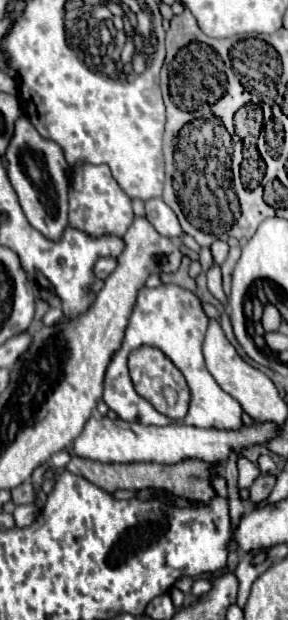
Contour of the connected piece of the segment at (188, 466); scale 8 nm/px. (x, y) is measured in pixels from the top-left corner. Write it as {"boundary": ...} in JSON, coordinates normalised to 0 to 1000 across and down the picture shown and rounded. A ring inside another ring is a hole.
{"boundary":[[[253,735],[240,745],[240,761],[295,768],[309,777],[337,781],[344,787],[372,794],[399,794],[413,787],[434,790],[503,790],[503,787],[538,787],[538,790],[580,790],[601,794],[622,803],[642,806],[733,806],[747,800],[726,771],[740,755],[712,748],[705,742],[628,742],[615,748],[545,748],[545,745],[448,745],[448,748],[378,748],[378,745],[344,745],[344,742],[309,742],[281,735]]]}

